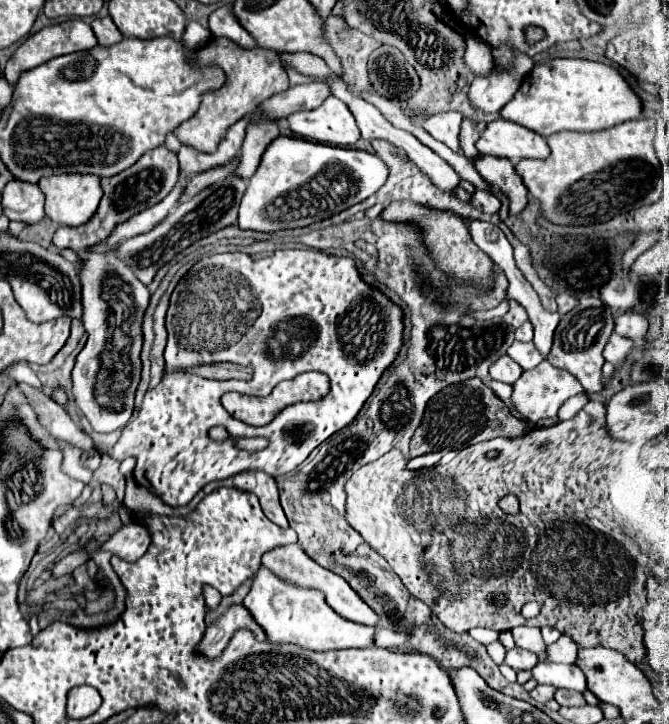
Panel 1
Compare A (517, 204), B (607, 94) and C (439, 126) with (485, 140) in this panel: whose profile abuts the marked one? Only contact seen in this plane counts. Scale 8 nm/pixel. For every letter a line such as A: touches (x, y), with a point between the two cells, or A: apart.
A: touches (498, 156)
B: touches (524, 126)
C: apart

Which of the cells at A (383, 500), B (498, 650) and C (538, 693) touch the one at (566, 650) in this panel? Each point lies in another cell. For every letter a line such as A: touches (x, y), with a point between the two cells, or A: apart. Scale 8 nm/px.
A: touches (571, 637)
B: apart
C: apart

